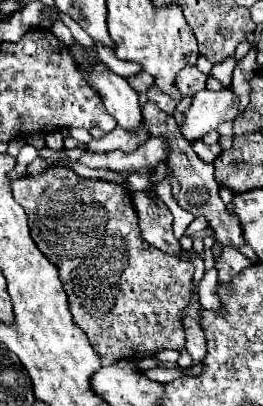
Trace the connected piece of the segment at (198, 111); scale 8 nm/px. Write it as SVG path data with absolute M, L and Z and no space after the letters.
M223 87L219 91L199 91L193 97L193 105L185 111L185 123L179 131L189 139L201 139L205 133L213 131L223 121L233 121L237 117L239 97L233 89Z

